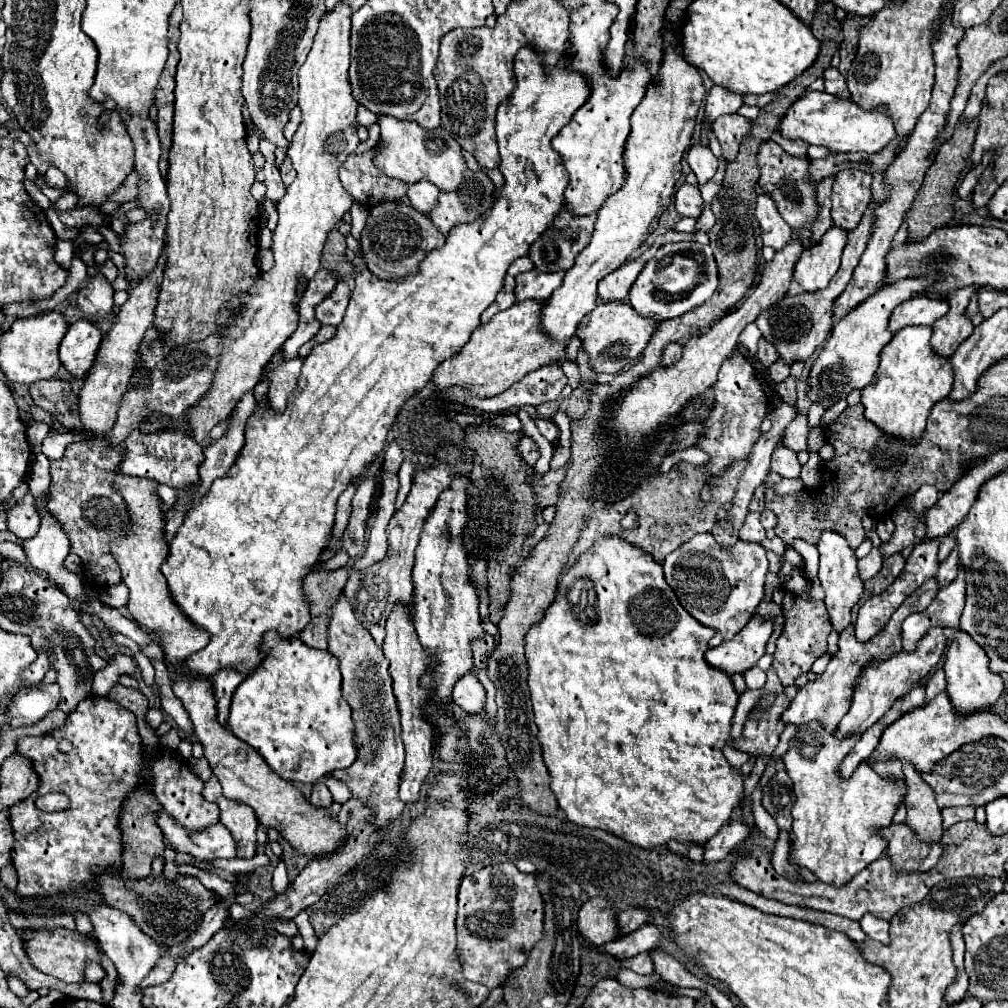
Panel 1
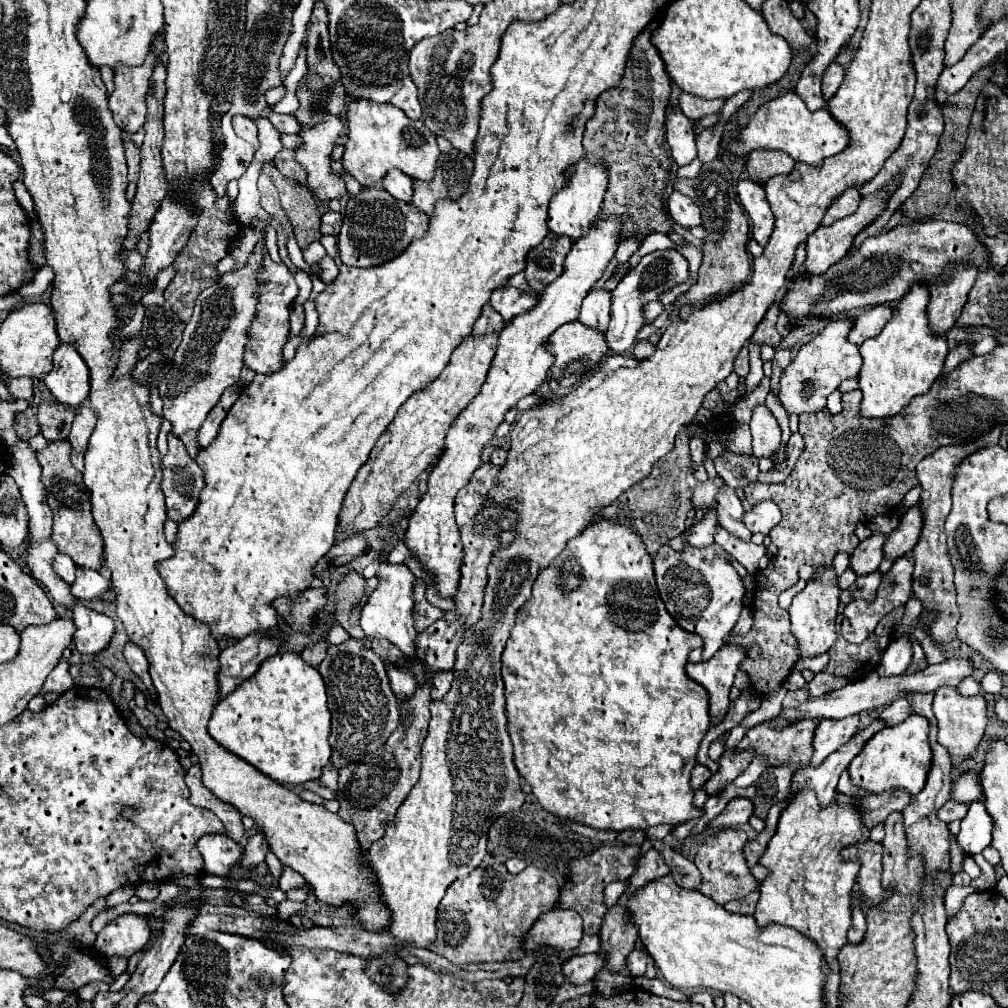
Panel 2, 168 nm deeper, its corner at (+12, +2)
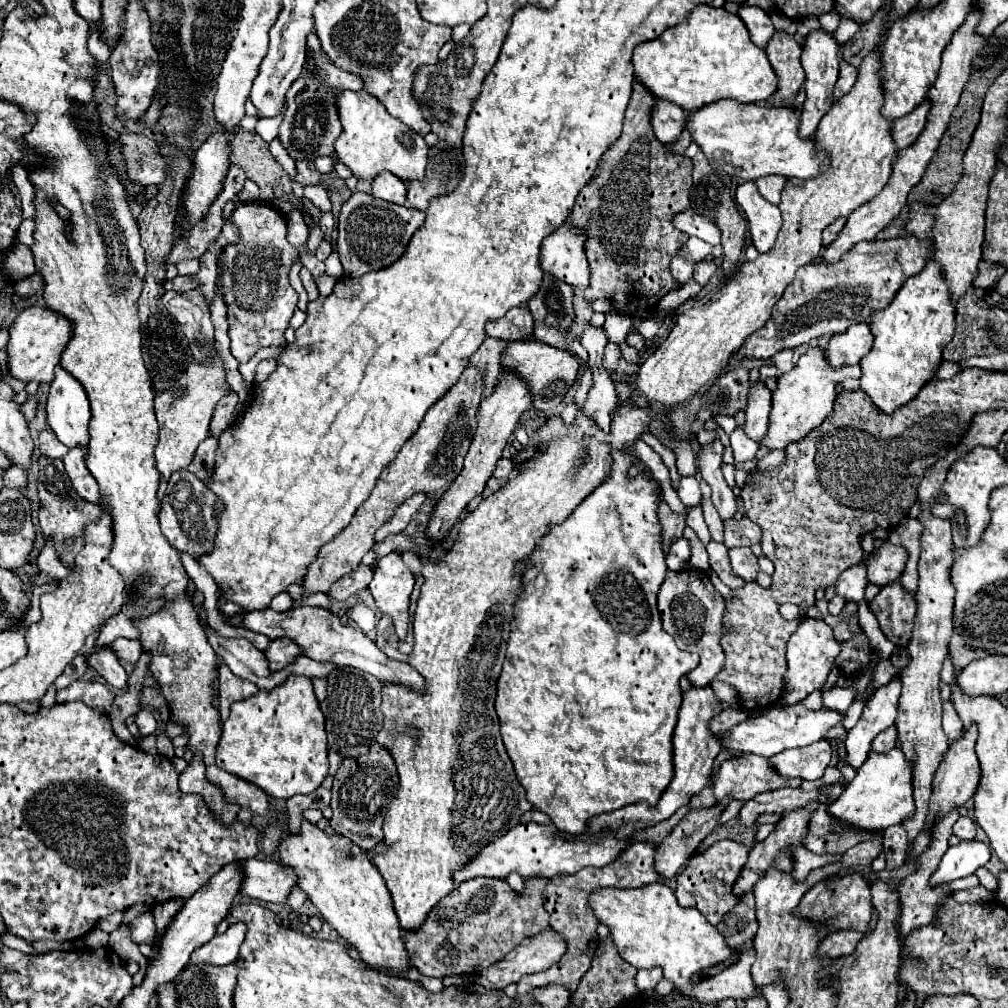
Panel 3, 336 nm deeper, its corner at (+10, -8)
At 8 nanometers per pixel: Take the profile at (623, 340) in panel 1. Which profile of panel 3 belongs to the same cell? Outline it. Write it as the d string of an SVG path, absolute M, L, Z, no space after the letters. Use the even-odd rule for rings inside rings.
M517 340L517 342L507 344L501 366L515 370L519 376L523 376L531 384L533 408L541 412L549 412L561 404L561 400L565 398L567 390L575 384L581 370L579 358L575 354L549 346L545 342L533 342L533 340Z

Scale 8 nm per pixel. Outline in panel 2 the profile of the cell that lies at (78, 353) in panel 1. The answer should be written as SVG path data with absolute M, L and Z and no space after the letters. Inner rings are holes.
M61 344L53 356L53 370L45 376L45 386L57 404L77 410L89 396L89 370L73 346Z

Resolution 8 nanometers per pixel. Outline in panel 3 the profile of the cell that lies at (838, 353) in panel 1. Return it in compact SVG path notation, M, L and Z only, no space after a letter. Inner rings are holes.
M821 346L809 348L793 366L791 372L777 378L777 390L773 392L773 410L771 410L771 424L769 434L763 438L763 446L769 450L785 448L789 442L795 442L807 436L813 428L817 428L831 412L835 404L835 388L845 378L860 379L862 375L859 365L841 366L833 368L827 362L825 350Z

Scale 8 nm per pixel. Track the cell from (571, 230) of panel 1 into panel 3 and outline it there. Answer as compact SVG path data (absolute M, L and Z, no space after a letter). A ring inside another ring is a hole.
M543 274L541 288L527 302L527 308L531 310L535 320L543 320L543 322L567 332L575 318L573 286L563 280L555 280L555 276L551 276L551 274Z

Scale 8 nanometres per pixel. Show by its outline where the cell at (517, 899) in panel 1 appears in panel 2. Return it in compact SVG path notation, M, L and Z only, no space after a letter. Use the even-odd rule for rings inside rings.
M505 864L479 866L469 876L455 880L441 900L441 906L437 910L437 942L433 942L433 952L457 966L465 966L471 962L505 962L511 958L511 954L513 960L519 960L523 956L521 938L543 912L553 910L557 898L559 886L555 878L541 868L527 866L519 874L509 874Z

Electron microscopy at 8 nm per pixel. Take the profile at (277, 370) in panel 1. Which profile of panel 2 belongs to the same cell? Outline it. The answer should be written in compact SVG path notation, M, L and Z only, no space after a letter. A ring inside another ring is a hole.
M265 248L265 278L261 278L261 298L257 300L257 318L249 328L249 346L245 346L245 364L257 374L273 374L283 366L281 348L289 338L289 308L299 288L285 264L273 262Z

